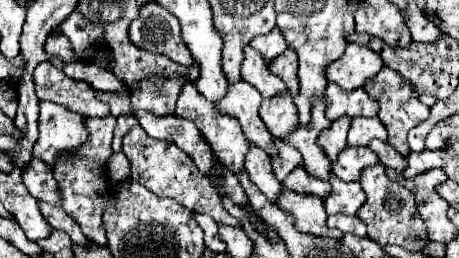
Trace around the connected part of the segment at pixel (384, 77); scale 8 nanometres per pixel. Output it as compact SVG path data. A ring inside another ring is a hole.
M383 66L373 78L369 78L365 84L363 84L365 92L371 94L371 98L375 98L379 102L379 120L383 122L383 126L387 128L389 132L389 144L403 156L407 156L411 150L409 150L409 144L407 144L407 134L411 128L419 126L423 120L429 118L429 108L423 106L419 102L419 94L409 86L409 82L405 82L401 78L401 74L397 74L395 70L389 70L387 66Z

